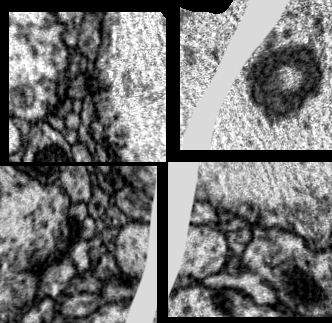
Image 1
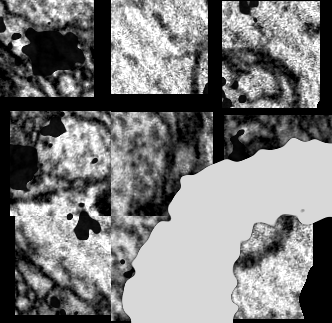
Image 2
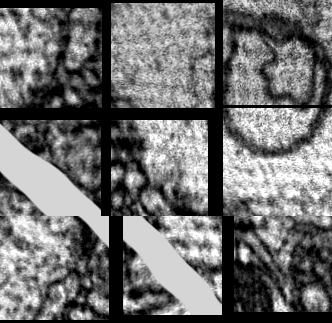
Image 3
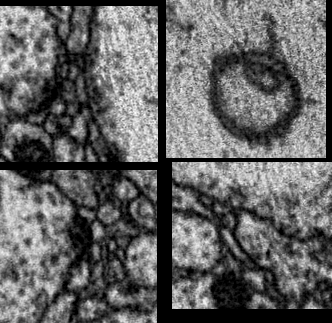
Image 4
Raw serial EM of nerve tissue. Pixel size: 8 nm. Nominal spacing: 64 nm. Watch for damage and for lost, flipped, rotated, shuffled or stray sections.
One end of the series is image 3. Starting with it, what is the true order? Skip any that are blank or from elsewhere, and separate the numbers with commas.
3, 2, 4, 1

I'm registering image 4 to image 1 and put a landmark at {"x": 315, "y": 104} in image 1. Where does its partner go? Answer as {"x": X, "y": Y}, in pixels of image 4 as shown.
{"x": 295, "y": 116}

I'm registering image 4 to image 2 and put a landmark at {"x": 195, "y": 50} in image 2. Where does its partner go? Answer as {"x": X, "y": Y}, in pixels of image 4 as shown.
{"x": 207, "y": 57}

